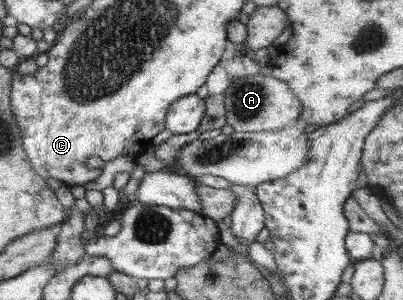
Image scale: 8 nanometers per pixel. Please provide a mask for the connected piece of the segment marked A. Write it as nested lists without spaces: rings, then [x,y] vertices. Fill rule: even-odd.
[[[255,73],[234,78],[229,82],[223,97],[226,125],[235,132],[254,133],[281,130],[300,116],[302,109],[298,98],[291,92],[286,82],[271,75]]]

